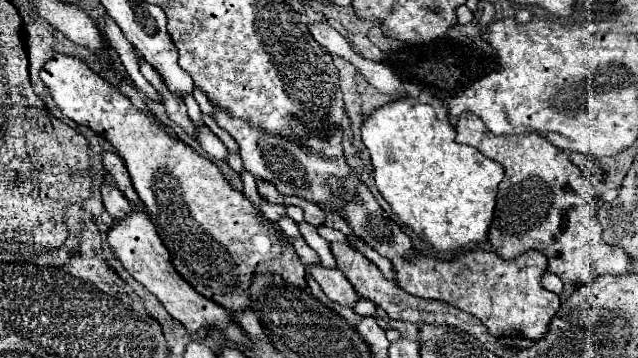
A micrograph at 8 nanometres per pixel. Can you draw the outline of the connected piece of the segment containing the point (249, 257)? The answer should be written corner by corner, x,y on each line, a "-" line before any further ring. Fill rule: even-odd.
54,52
54,56
48,58
44,68
40,70
40,80
48,86
50,96
54,98
56,106
64,116
104,136
112,144
116,154
124,160
126,170
132,178
132,184
140,200
144,202
148,216
156,226
158,236
162,238
164,246
172,252
172,264
176,272
184,280
188,280
198,294
206,296
208,300
216,302
228,312
244,310
250,306
250,298
246,296
246,288
250,286
250,280
256,274
264,274
264,272
278,272
292,286
300,286
308,290
304,280
306,266
300,262
294,246
288,244
284,238
280,238
280,234
274,228
262,222
262,216
254,208
254,204
246,198
244,192
232,186
232,182
222,174
222,170
214,162
194,152
182,140
172,138
158,122
150,120
118,88
114,88
96,72
92,72
88,64
82,62
80,58

